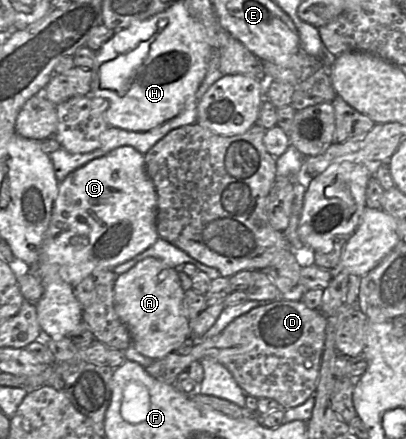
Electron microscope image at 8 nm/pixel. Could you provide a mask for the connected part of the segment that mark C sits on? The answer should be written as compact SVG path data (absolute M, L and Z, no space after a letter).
M121 146L115 148L106 155L94 159L84 166L76 169L70 173L62 182L60 182L58 194L54 201L49 226L40 249L38 262L34 270L31 271L34 271L40 277L40 279L43 279L45 283L61 279L71 286L76 287L84 278L92 275L94 272L112 270L116 266L134 258L135 256L151 247L159 238L157 231L157 213L157 192L152 180L146 171L145 155L140 153L132 146Z

